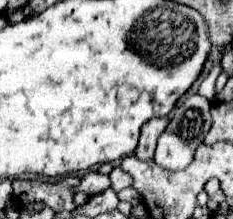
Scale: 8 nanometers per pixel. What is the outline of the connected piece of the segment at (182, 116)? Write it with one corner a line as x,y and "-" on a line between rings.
189,96
171,112
171,120
165,128
165,134
159,136
155,150
155,164
165,170
185,170
193,158
199,144
203,144
205,134
211,130
211,102
205,96

